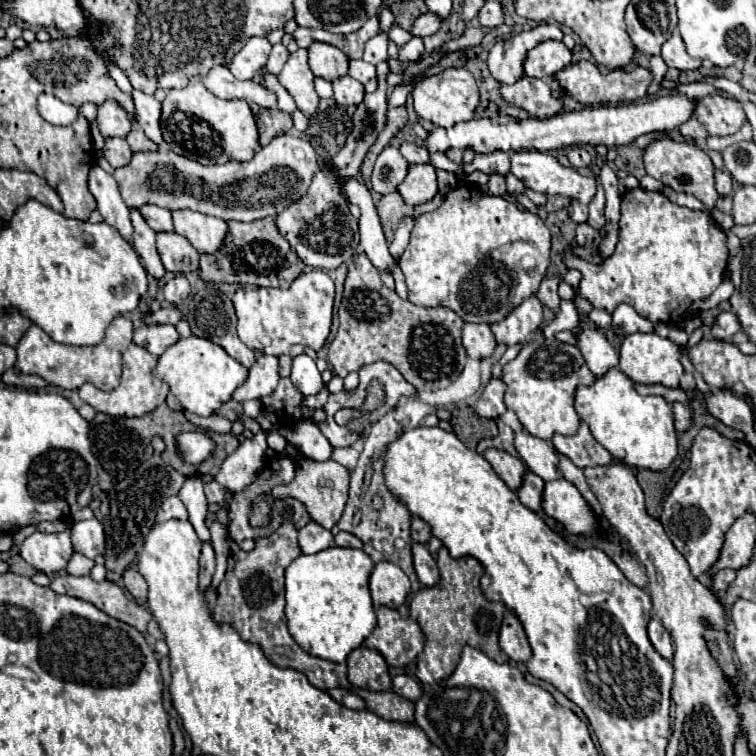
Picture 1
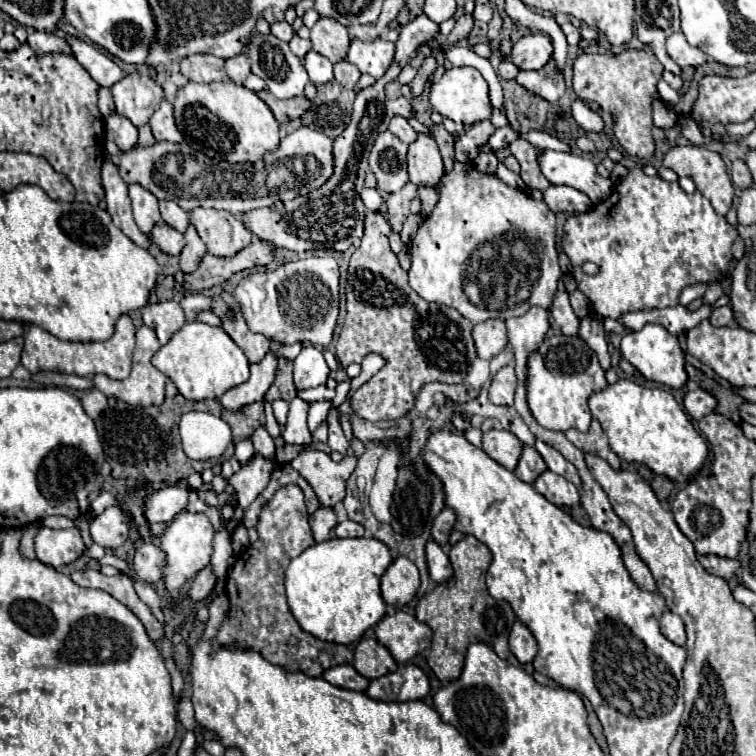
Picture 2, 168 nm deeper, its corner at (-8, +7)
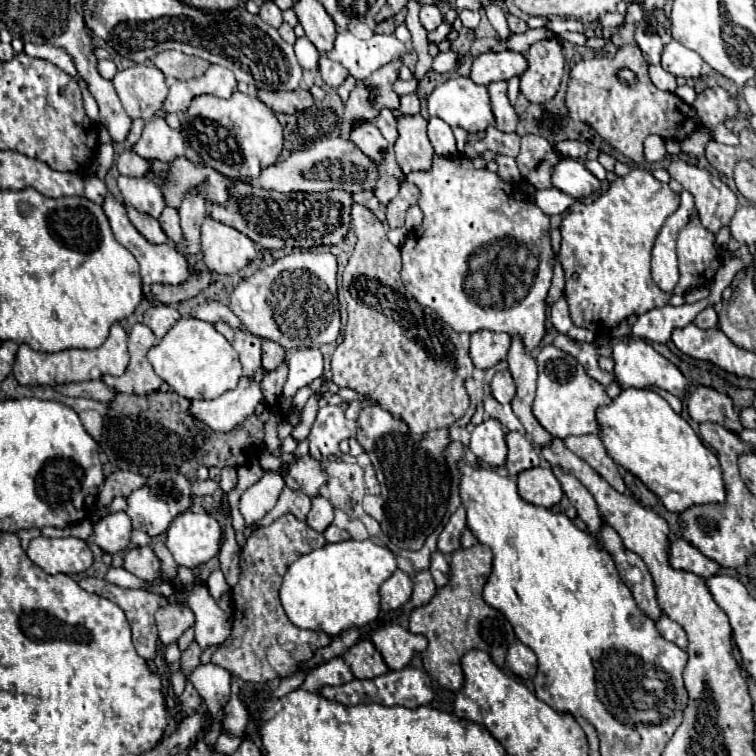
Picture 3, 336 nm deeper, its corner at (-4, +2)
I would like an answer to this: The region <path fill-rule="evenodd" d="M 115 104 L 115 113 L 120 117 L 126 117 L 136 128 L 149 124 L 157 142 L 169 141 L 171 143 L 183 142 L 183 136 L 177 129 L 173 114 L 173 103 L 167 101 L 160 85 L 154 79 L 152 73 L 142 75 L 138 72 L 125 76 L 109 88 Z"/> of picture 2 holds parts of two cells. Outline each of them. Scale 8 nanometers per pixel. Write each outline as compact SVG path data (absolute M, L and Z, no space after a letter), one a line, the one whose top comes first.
M132 73L114 83L109 90L115 113L129 119L136 128L149 124L150 117L165 98L152 73Z
M165 98L160 102L160 106L150 117L149 125L157 142L169 141L171 143L183 142L183 136L177 129L173 114L173 103Z

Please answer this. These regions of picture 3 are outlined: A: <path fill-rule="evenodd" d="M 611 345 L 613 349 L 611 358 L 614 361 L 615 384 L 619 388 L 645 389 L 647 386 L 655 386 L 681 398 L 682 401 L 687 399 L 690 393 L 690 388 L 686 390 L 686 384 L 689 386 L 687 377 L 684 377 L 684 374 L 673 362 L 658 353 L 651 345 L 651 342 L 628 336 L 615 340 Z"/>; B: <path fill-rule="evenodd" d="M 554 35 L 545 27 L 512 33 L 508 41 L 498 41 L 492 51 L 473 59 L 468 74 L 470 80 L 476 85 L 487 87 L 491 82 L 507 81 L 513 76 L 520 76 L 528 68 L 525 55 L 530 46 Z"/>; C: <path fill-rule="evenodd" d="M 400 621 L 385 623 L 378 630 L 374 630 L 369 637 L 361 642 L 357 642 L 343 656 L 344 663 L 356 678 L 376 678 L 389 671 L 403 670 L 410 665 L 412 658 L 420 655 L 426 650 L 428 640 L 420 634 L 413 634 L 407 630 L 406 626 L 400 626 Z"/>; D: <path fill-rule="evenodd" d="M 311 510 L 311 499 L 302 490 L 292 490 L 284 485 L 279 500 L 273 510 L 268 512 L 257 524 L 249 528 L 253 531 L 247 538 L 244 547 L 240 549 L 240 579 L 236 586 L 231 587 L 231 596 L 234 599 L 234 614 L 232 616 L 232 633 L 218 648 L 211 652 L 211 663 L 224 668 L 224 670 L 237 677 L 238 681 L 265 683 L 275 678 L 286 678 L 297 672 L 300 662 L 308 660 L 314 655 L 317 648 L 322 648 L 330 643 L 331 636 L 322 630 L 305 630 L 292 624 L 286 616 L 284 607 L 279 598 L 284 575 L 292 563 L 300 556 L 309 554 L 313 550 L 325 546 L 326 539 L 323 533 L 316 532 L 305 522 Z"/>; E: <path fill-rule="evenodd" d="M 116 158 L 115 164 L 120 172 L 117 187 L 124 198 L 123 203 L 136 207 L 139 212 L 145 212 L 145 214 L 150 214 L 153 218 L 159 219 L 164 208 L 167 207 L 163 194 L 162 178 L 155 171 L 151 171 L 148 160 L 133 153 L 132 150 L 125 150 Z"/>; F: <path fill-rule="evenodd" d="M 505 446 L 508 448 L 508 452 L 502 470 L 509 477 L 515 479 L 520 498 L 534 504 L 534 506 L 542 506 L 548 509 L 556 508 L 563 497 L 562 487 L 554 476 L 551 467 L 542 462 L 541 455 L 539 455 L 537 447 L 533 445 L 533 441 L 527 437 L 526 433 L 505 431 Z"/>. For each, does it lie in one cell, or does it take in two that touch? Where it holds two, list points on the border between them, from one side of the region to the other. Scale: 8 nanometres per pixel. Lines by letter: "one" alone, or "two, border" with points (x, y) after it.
A: one
B: two, border (492, 51), (500, 51), (506, 48), (525, 54)
C: two, border (368, 637), (380, 654), (389, 670)
D: two, border (304, 521), (291, 513), (286, 513), (268, 525), (261, 525), (253, 531)
E: two, border (150, 171), (148, 170), (136, 176), (120, 173)
F: two, border (543, 463), (524, 469), (515, 479)

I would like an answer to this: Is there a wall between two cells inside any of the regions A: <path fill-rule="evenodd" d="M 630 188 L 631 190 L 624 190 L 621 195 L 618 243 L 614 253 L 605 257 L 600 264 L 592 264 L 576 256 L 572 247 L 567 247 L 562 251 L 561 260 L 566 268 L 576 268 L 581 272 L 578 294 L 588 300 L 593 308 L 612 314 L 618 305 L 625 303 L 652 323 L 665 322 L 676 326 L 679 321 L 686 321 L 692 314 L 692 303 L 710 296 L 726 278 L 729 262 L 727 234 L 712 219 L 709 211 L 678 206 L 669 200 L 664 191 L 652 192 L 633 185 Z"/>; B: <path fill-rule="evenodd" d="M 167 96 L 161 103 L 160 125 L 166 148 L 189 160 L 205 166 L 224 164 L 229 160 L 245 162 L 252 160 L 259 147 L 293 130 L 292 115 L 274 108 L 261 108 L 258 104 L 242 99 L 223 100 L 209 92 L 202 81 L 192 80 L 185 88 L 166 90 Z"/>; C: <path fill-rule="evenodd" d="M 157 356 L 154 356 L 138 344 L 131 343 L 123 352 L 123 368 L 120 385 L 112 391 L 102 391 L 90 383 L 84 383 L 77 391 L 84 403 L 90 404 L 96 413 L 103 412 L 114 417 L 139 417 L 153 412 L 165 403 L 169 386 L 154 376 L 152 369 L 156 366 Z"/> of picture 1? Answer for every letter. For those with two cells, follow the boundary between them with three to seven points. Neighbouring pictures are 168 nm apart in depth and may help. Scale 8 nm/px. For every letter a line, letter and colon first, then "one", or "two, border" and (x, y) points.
A: one
B: two, border (249, 103), (248, 105), (258, 130), (258, 142), (261, 145)
C: one

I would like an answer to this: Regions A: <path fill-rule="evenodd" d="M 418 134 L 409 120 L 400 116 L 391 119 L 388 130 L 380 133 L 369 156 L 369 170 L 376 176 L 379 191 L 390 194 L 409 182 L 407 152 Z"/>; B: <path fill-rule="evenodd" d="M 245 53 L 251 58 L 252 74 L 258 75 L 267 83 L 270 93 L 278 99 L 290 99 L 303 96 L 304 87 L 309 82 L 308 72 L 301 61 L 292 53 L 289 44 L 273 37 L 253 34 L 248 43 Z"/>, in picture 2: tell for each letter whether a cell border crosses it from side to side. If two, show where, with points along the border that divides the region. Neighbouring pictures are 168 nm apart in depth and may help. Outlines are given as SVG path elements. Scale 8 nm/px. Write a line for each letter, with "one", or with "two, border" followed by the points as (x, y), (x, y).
A: two, border (388, 130), (398, 137), (408, 146)
B: one

